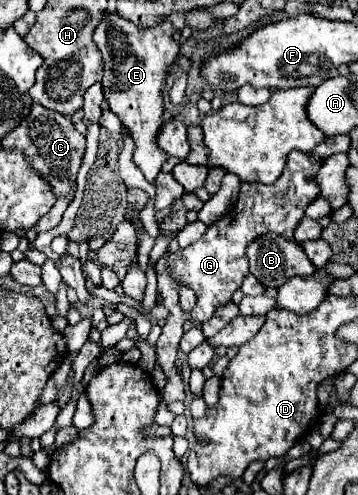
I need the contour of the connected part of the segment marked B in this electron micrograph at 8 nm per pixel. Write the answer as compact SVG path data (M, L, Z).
M276 233L256 237L246 249L250 273L264 287L280 287L294 275L312 275L316 267L308 261L300 243L288 241Z

